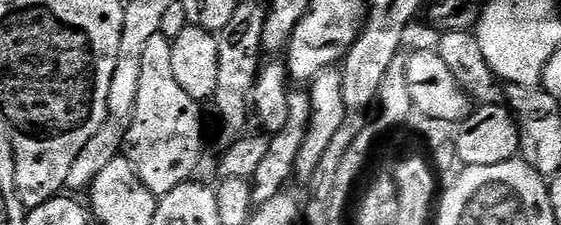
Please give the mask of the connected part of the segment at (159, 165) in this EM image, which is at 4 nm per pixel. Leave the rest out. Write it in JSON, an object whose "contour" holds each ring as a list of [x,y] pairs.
{"contour":[[[160,32],[146,41],[142,71],[138,77],[138,98],[122,149],[138,178],[158,198],[193,179],[192,171],[199,166],[200,151],[204,148],[201,101],[190,98],[190,94],[178,86],[178,78],[174,78],[174,65],[170,63],[171,49],[172,41]]]}

